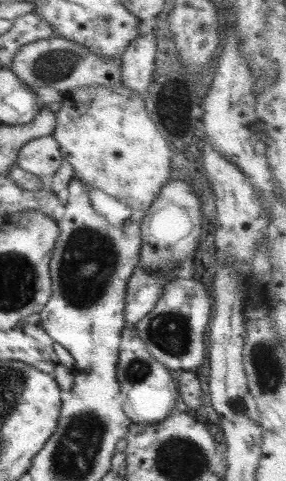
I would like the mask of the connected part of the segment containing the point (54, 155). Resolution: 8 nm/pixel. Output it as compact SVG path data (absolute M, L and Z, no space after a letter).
M52 135L27 141L19 151L16 166L35 176L53 176L64 160L59 143Z

